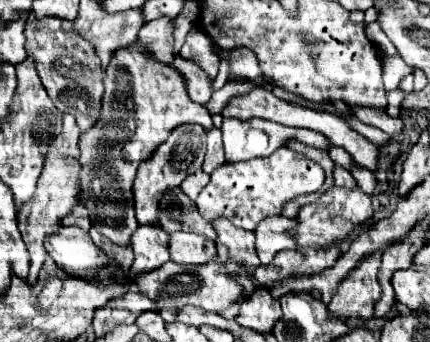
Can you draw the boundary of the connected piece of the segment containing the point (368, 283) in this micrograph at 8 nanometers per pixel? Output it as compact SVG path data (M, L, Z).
M372 252L360 260L360 264L340 282L338 292L332 296L330 312L338 318L358 316L372 318L374 304L382 296L382 286L378 284L378 268L382 262L382 252Z

